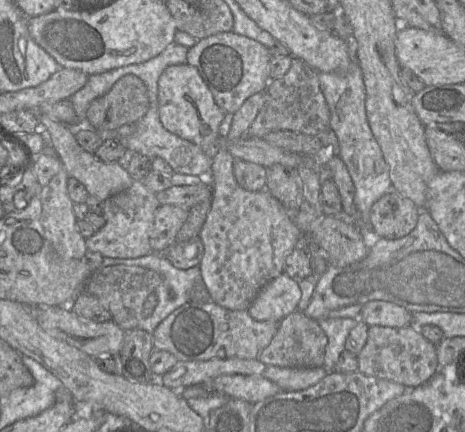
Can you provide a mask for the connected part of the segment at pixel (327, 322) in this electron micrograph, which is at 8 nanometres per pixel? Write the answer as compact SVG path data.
M321 318L316 320L328 338L324 355L324 365L329 372L345 350L345 342L350 331L358 324L359 319L353 318Z

